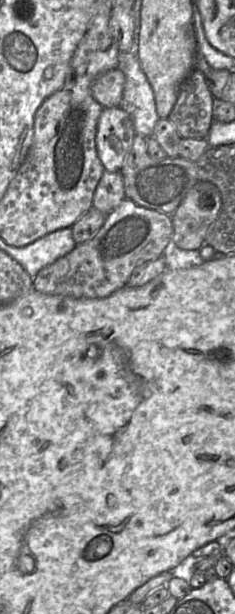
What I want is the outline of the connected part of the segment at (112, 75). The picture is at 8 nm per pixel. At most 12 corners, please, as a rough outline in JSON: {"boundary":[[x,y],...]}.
{"boundary":[[119,68],[93,81],[103,108],[120,107],[125,75]]}

